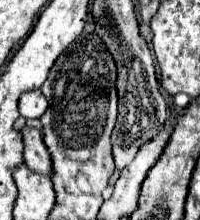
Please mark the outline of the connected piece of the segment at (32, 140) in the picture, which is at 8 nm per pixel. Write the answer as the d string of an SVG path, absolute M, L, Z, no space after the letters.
M23 128L25 142L25 164L27 168L51 176L51 156L47 154L47 146L43 146L43 134L35 128Z

